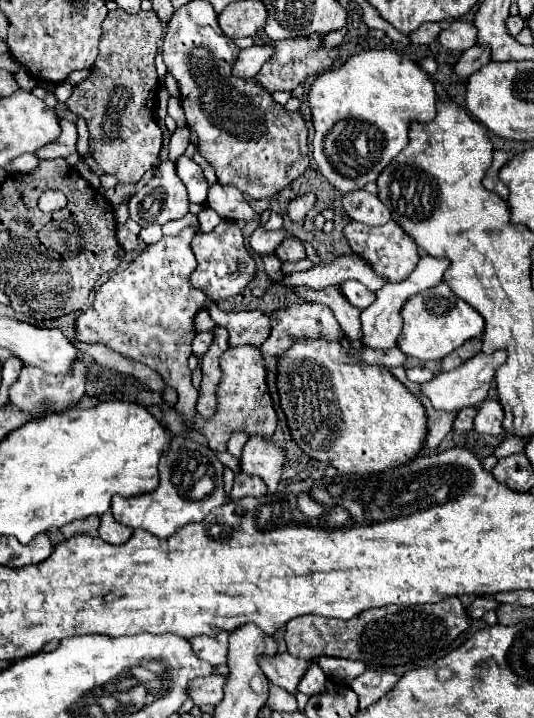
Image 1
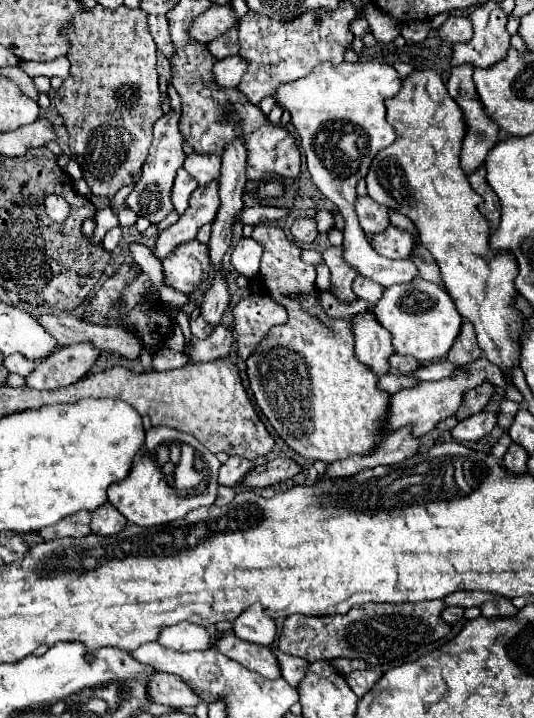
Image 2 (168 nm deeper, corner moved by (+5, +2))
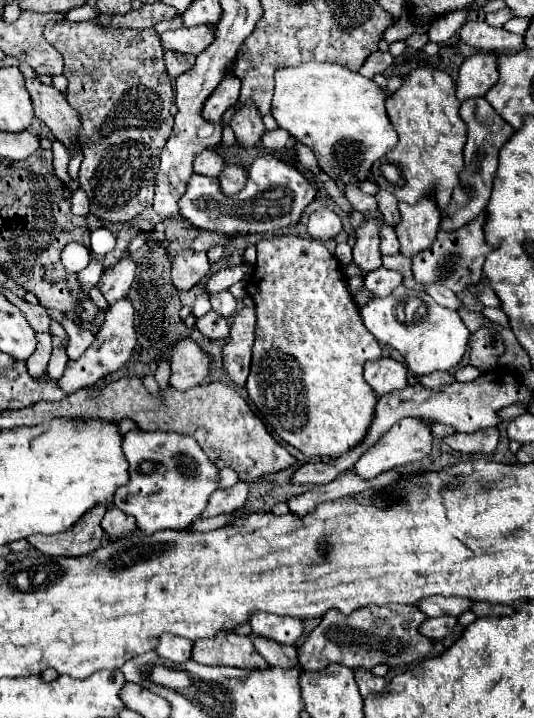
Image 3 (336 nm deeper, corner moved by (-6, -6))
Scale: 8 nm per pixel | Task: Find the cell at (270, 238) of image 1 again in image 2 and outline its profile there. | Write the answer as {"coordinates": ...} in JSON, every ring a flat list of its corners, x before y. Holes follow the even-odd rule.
{"coordinates":[[251,236,241,238,231,254,233,268,243,276,253,278,259,274,259,262,261,262,261,246]]}

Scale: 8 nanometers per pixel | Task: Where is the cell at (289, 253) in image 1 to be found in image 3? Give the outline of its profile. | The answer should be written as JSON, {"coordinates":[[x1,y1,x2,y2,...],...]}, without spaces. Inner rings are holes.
{"coordinates":[[328,208,312,212,308,218,308,232,312,238,316,238,320,242,334,238,340,230,342,230,342,218]]}

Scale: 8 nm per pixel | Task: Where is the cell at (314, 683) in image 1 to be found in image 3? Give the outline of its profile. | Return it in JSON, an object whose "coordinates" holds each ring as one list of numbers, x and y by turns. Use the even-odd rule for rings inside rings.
{"coordinates":[[250,634,250,640,252,640,256,652,260,652,260,656,264,656,264,660,268,664,280,666,280,668,292,668,296,664,296,648,294,646,282,646,282,644,276,644,274,640,252,636,252,634]]}

